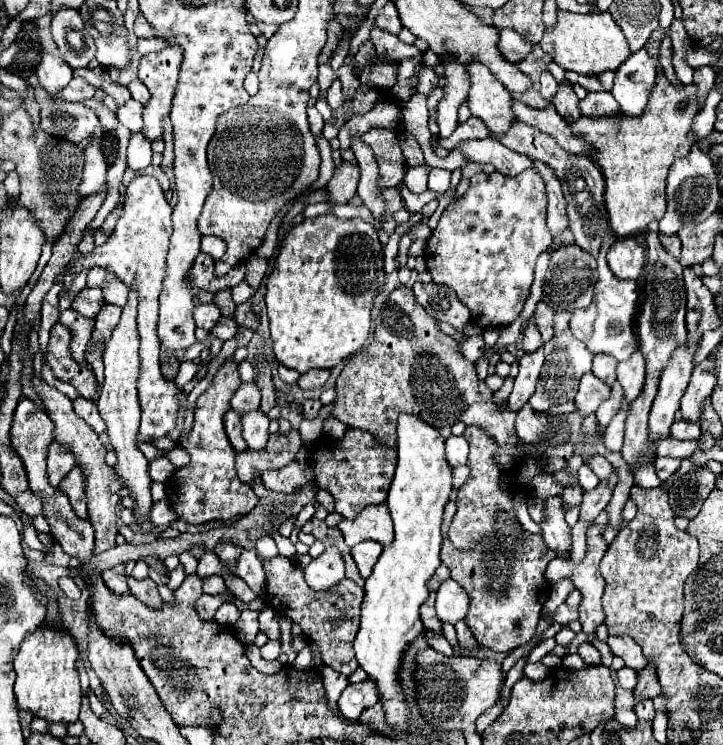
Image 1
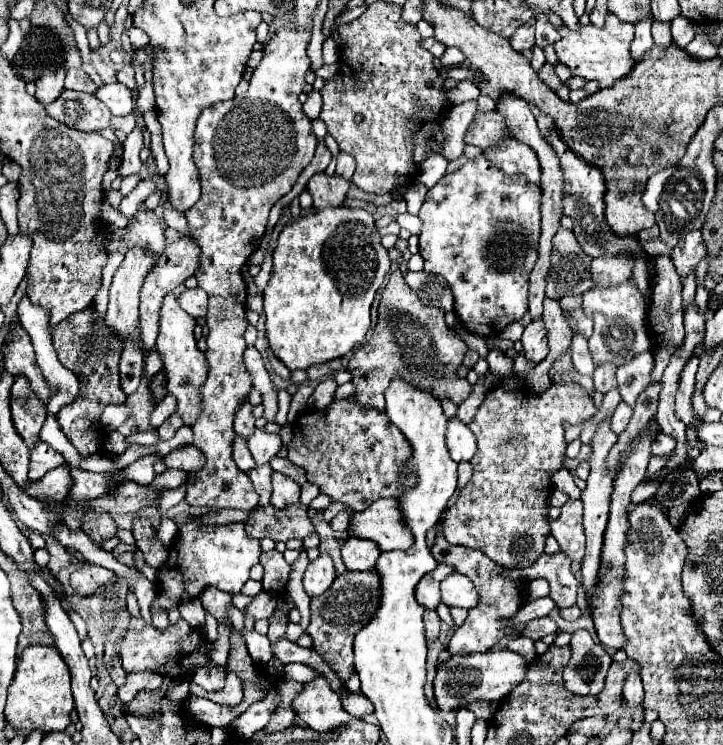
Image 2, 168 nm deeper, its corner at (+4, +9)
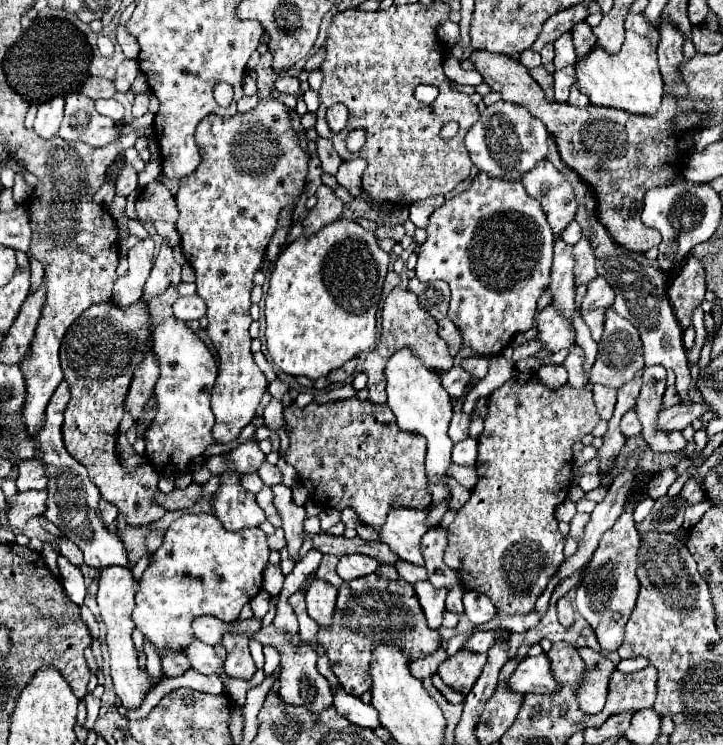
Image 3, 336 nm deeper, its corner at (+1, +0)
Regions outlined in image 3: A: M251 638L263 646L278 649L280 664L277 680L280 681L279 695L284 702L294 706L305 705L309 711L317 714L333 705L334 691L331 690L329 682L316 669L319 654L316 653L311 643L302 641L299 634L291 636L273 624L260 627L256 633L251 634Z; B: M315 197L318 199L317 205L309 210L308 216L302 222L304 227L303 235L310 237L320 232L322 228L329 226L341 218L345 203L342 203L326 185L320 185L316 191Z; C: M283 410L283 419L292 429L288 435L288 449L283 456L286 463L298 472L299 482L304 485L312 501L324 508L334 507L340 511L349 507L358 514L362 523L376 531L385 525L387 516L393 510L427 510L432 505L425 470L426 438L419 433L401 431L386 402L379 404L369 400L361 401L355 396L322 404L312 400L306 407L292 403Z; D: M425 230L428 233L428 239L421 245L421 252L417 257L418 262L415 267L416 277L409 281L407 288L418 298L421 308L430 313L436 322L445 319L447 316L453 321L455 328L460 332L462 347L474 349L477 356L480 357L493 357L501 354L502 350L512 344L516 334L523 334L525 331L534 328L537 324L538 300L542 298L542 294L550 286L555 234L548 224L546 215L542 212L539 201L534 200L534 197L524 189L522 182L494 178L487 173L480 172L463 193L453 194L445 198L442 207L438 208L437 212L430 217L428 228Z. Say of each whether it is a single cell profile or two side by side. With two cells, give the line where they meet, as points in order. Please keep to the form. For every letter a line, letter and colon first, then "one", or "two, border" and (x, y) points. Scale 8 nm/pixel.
A: one
B: one
C: one
D: two, border (416, 277), (423, 281), (440, 279), (448, 285), (450, 299), (447, 315)

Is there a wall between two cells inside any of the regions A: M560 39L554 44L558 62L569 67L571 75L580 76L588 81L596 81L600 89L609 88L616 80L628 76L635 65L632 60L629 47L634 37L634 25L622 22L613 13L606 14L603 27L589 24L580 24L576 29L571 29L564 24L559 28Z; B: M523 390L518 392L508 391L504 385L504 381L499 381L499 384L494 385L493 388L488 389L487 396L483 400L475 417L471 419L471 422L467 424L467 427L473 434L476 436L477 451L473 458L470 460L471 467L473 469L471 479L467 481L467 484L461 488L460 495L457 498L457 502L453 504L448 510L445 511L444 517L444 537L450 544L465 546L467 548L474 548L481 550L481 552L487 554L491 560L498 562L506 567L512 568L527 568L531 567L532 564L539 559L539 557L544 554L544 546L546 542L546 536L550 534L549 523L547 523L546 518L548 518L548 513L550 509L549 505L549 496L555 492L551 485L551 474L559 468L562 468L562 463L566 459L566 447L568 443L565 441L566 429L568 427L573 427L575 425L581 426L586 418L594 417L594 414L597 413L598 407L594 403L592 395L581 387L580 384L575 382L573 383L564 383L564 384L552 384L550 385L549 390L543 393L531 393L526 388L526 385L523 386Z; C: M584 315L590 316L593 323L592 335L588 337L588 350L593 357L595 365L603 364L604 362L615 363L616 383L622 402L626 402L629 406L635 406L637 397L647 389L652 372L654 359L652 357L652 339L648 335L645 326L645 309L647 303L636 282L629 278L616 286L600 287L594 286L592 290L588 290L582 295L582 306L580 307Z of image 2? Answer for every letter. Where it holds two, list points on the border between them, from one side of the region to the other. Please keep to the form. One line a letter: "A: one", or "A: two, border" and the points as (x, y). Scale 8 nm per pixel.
A: one
B: one
C: two, border (650, 350), (640, 351), (617, 366)

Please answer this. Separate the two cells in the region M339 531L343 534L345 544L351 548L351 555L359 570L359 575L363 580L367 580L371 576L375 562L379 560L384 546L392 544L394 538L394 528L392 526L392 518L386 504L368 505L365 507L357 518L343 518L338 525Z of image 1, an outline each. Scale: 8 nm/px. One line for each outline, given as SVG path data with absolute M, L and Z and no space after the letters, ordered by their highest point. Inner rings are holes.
M386 504L368 505L357 518L343 518L338 528L349 548L369 540L388 546L394 538L392 518Z
M363 541L351 548L351 555L363 580L371 576L375 562L379 560L384 546L377 541Z

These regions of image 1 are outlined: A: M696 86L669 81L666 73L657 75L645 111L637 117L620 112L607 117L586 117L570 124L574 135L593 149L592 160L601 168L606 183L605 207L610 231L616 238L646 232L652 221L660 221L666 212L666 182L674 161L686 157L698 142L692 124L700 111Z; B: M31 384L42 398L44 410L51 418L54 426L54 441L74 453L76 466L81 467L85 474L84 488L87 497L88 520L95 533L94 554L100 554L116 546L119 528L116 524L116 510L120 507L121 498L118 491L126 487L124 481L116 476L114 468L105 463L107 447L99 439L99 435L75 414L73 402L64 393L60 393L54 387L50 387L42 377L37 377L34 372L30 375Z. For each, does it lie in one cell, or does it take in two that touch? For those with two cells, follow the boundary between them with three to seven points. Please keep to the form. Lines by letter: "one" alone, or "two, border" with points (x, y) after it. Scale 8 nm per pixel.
A: one
B: one

